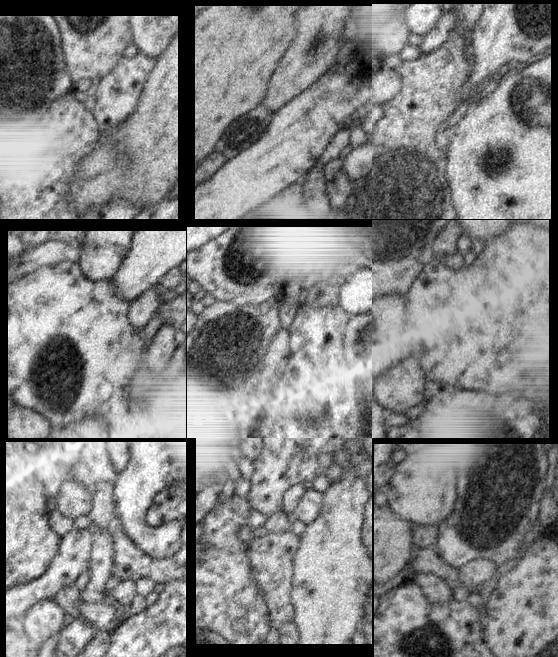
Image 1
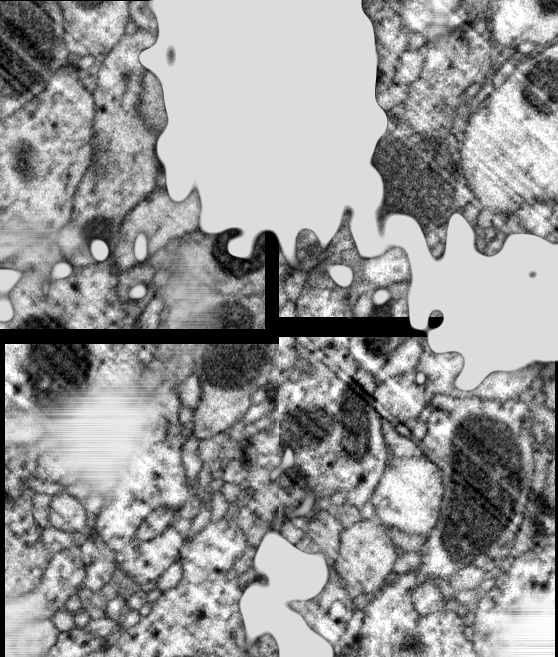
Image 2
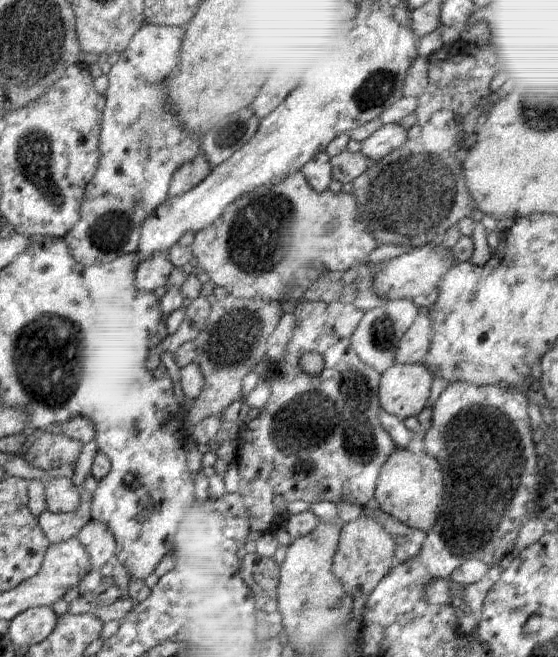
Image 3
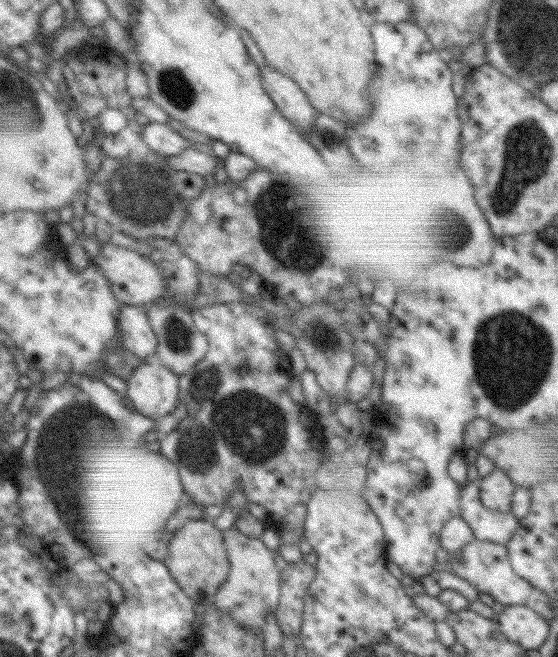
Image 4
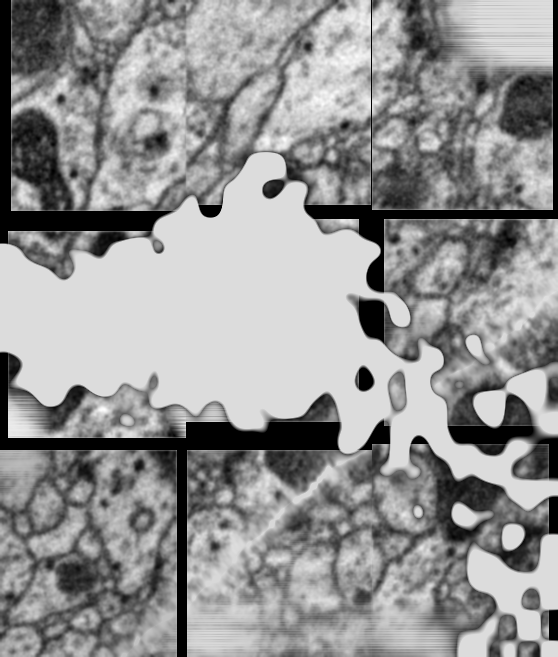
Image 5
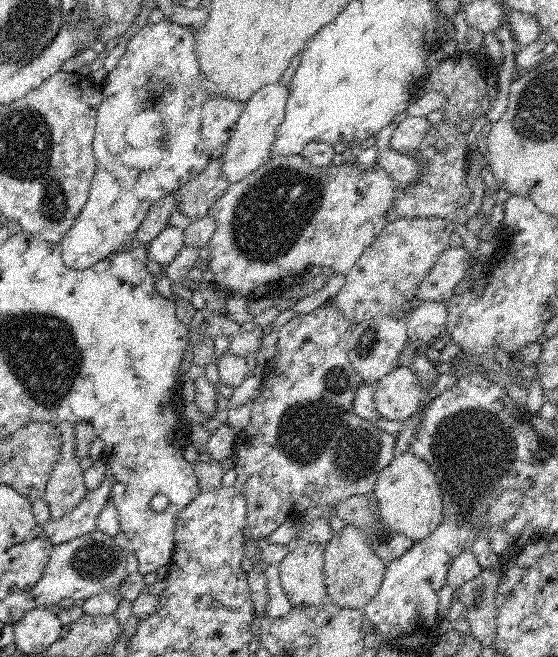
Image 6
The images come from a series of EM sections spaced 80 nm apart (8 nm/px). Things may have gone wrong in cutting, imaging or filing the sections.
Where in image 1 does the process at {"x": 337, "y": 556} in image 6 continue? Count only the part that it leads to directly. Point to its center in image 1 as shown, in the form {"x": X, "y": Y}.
{"x": 384, "y": 543}

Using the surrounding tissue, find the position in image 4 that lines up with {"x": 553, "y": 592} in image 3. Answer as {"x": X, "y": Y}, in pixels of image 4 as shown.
{"x": 4, "y": 592}

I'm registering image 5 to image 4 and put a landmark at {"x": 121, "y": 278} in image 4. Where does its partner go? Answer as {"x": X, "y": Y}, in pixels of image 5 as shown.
{"x": 440, "y": 272}

